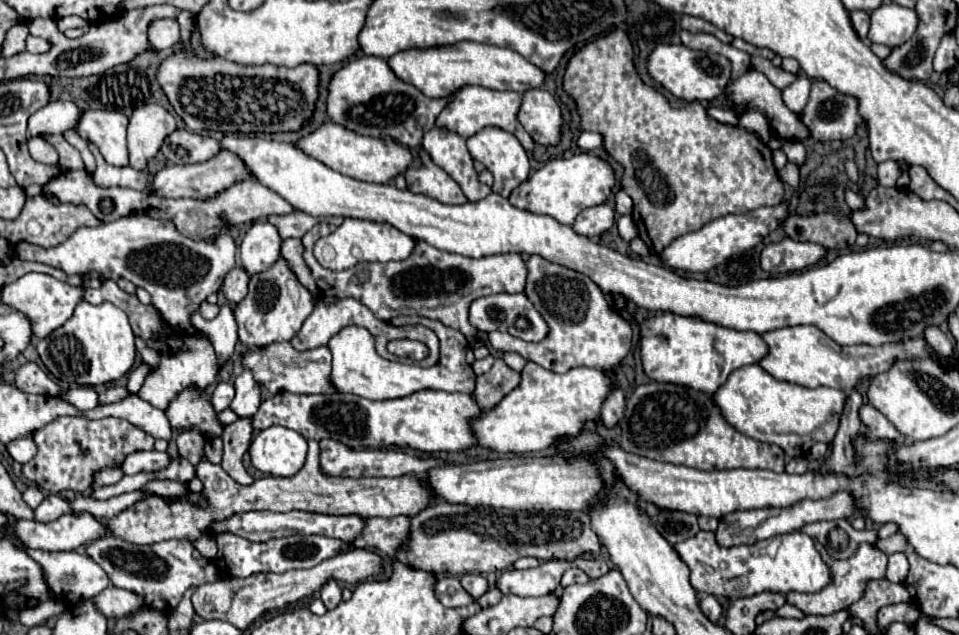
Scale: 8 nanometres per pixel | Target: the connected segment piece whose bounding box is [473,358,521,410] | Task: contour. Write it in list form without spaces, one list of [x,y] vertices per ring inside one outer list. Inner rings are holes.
[[[495,358],[493,368],[487,374],[477,378],[477,386],[473,398],[481,406],[481,410],[495,408],[511,390],[515,390],[521,382],[521,374],[511,370],[503,358]]]

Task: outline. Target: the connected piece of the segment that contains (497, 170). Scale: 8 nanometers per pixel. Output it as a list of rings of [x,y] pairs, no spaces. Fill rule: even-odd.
[[[485,128],[483,132],[477,132],[475,136],[467,138],[467,148],[471,152],[471,156],[475,160],[479,160],[495,178],[495,184],[491,186],[491,190],[503,198],[509,198],[509,194],[519,186],[523,184],[527,178],[529,178],[529,172],[531,172],[531,164],[529,164],[529,158],[527,158],[527,152],[525,148],[521,146],[521,142],[501,130],[501,128]]]

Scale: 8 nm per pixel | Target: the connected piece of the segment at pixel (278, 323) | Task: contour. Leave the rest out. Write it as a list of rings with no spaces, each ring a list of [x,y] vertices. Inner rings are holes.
[[[279,258],[269,270],[251,276],[247,296],[235,306],[235,320],[239,326],[239,340],[245,348],[265,348],[275,342],[291,340],[305,318],[313,312],[315,300],[309,290],[295,278],[287,262]]]

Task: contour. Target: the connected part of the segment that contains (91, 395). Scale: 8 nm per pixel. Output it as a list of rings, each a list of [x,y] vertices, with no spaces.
[[[87,386],[75,388],[75,390],[65,390],[59,394],[59,398],[73,404],[81,412],[93,410],[97,406],[97,392],[93,388],[87,388]]]

